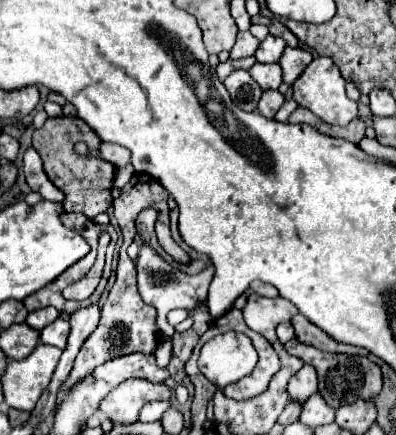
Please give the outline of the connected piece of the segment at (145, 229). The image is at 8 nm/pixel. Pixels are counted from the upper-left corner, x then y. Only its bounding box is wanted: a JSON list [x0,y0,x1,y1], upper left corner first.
[136,208,162,252]

